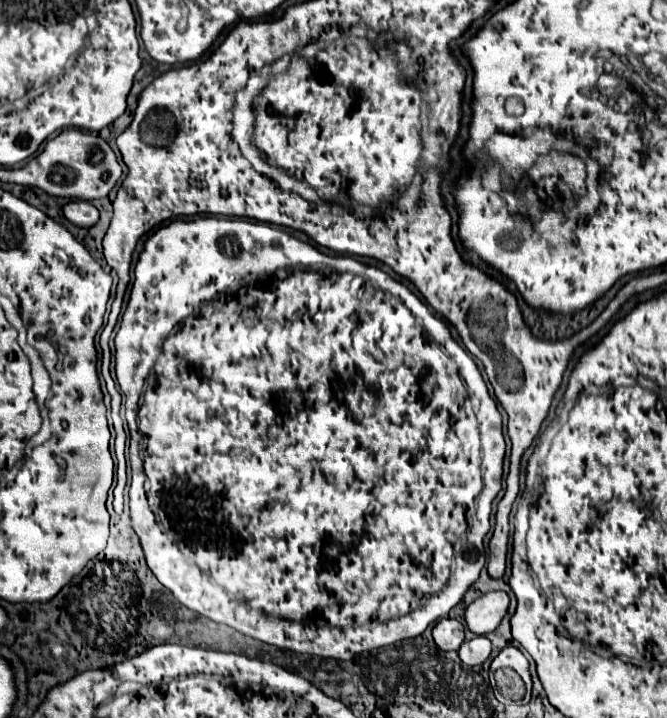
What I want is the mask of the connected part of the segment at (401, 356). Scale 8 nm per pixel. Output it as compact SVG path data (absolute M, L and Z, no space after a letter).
M200 217L194 221L172 221L170 225L156 229L144 243L144 249L140 253L134 273L136 273L136 279L132 285L130 301L128 301L128 307L124 311L124 317L122 317L122 323L116 333L116 341L114 341L116 343L116 377L122 387L122 393L126 395L126 421L130 427L130 449L132 449L130 515L132 515L134 531L140 537L148 567L152 569L156 579L166 589L170 589L184 607L188 607L216 623L224 623L248 637L276 645L280 649L290 649L296 653L308 653L308 655L318 655L318 657L334 657L334 659L352 659L360 651L378 649L382 645L390 645L400 639L412 639L412 637L420 635L430 623L444 617L454 605L458 605L462 601L462 595L478 579L480 569L486 563L482 539L490 529L492 501L498 495L498 491L502 489L502 461L504 461L506 443L502 437L502 415L498 413L498 407L496 407L494 399L490 397L488 387L486 387L476 363L458 345L458 341L452 337L450 329L446 327L446 323L436 319L428 311L428 307L406 285L392 279L384 271L380 271L376 267L368 267L352 257L324 255L324 253L316 251L310 243L304 243L304 241L288 235L282 229L262 225L262 223L252 223L252 221L240 221L240 219Z

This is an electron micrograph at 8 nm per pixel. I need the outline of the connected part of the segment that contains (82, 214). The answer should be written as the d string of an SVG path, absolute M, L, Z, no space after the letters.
M70 201L64 205L64 217L78 227L92 227L98 221L98 209L86 201Z

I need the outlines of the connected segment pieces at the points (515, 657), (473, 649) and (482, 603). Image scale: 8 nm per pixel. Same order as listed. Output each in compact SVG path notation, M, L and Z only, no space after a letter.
M508 645L508 647L504 647L498 655L496 655L496 659L492 661L492 665L490 665L490 671L496 671L496 669L514 669L520 677L522 677L522 681L526 683L526 689L530 691L532 689L532 681L530 681L530 671L528 671L528 659L516 649L516 647L512 647L512 645Z
M474 637L470 641L464 641L458 649L458 657L466 665L480 665L488 659L492 651L492 645L486 637Z
M488 591L476 601L472 601L464 611L466 627L476 635L486 635L494 631L508 609L508 595L504 591Z

